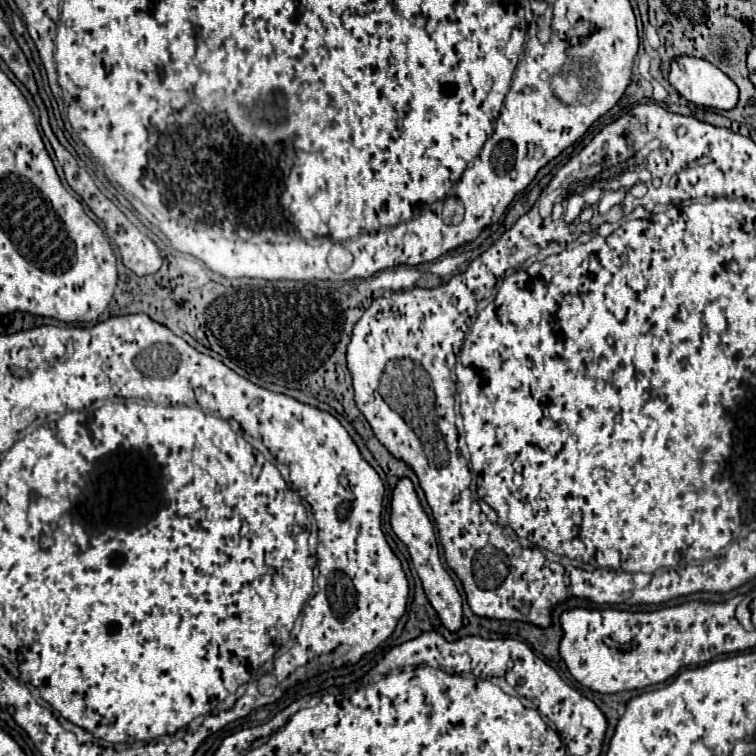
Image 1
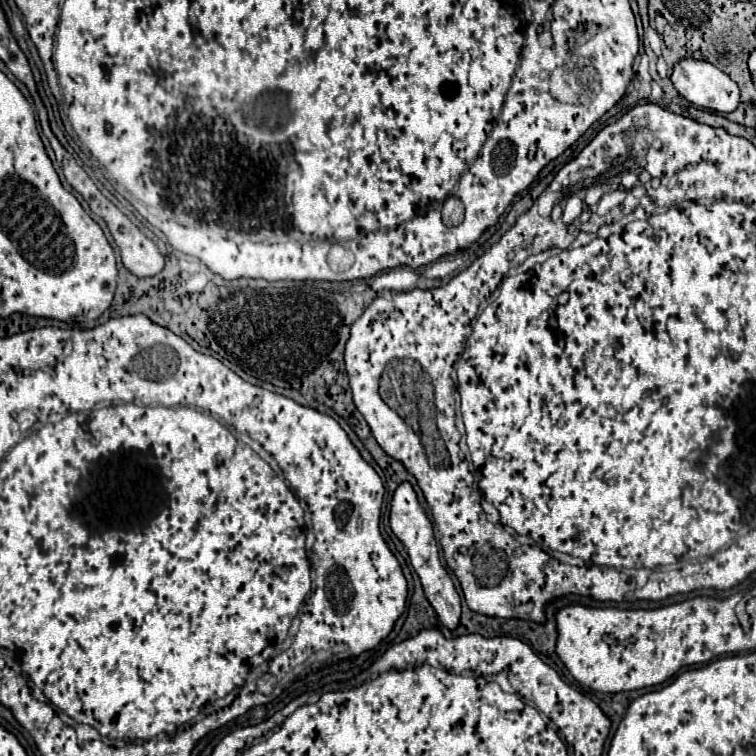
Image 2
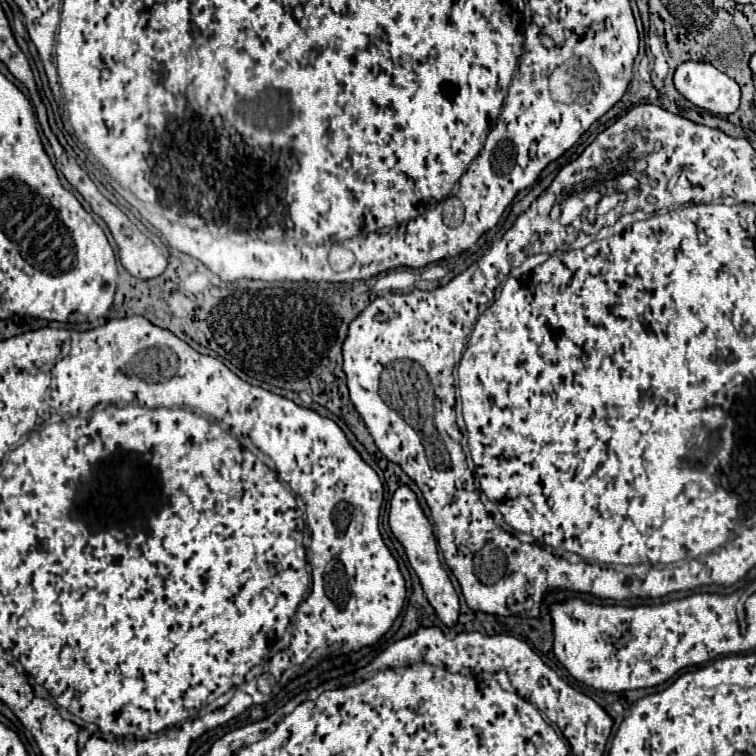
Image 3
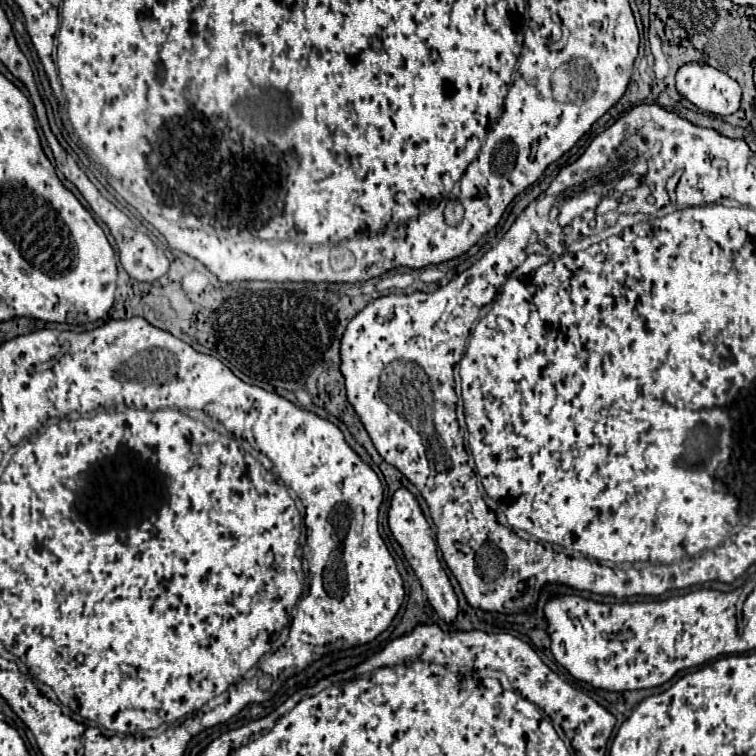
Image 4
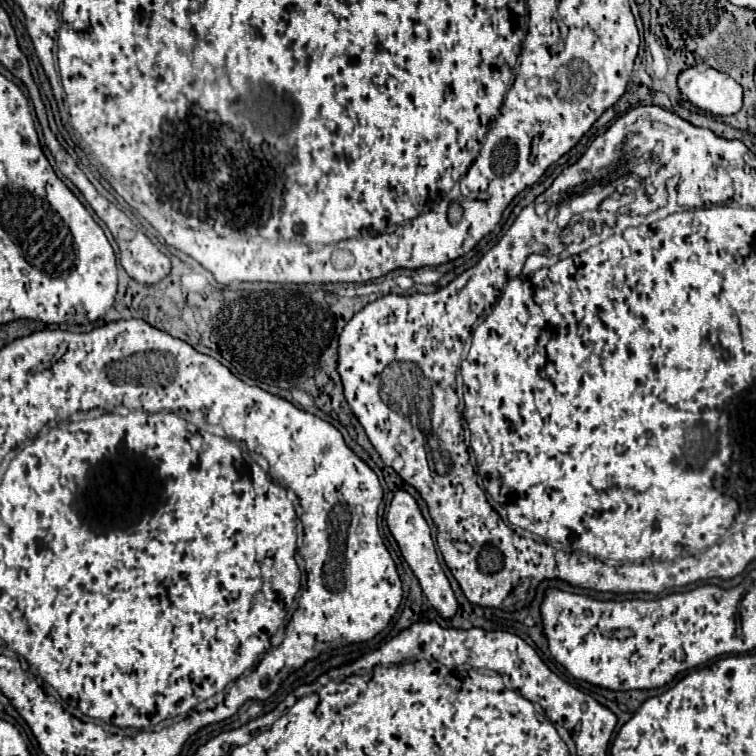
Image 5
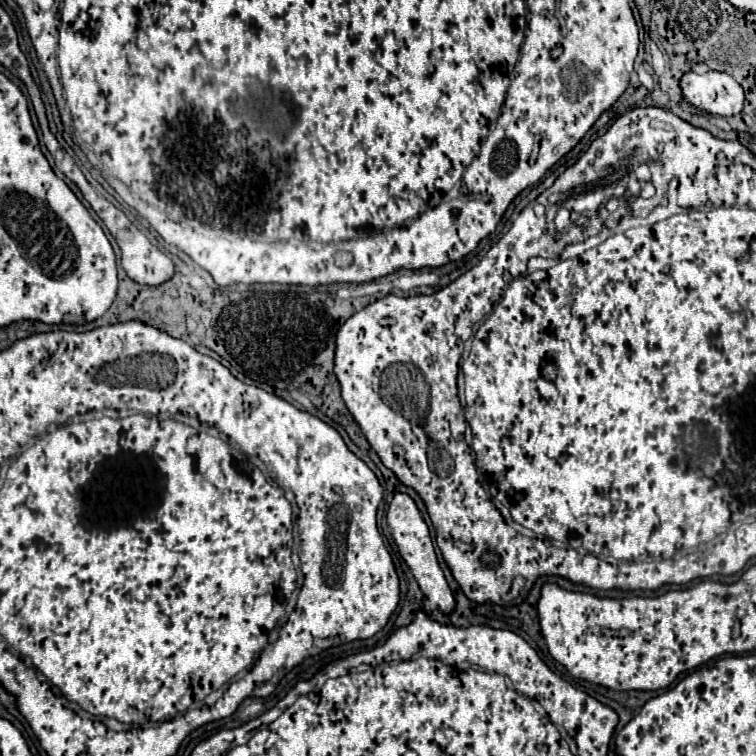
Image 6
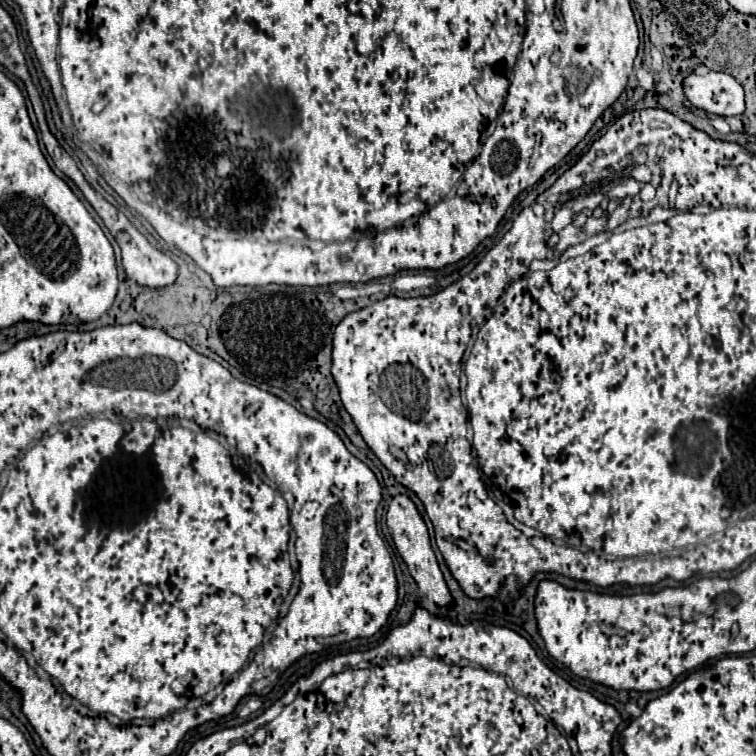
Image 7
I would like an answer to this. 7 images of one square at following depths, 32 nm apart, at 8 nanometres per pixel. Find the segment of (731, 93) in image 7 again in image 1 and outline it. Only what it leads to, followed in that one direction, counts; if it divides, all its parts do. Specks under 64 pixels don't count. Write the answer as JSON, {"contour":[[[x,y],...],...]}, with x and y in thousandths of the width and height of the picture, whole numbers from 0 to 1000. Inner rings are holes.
{"contour":[[[897,74],[886,82],[884,108],[897,119],[899,127],[905,127],[910,135],[918,135],[923,140],[947,143],[947,146],[968,146],[976,135],[976,114],[944,85],[939,85],[931,77],[918,74]]]}

